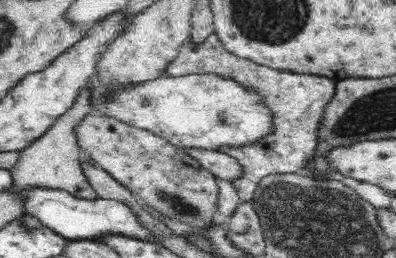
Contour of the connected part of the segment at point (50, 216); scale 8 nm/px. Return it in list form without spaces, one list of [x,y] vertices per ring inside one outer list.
[[[36,192],[32,194],[25,213],[37,214],[47,227],[67,240],[89,240],[101,234],[120,234],[151,242],[151,237],[136,222],[133,212],[115,200],[78,201],[61,192]]]

